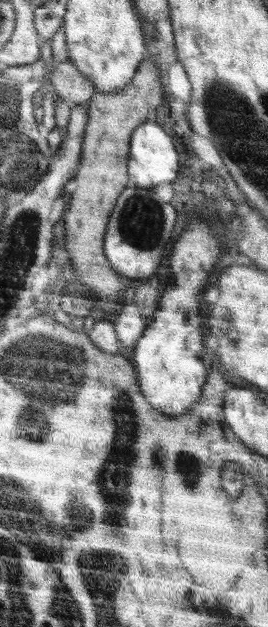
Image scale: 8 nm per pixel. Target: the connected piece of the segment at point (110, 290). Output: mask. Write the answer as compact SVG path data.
M149 58L141 62L138 72L131 80L129 86L117 93L94 94L93 98L87 102L88 123L85 127L82 142L82 159L76 176L74 177L76 190L72 192L70 204L67 206L65 215L66 246L71 254L71 276L80 282L85 282L87 286L95 292L95 302L108 314L107 319L115 319L122 306L129 302L127 295L127 283L132 284L133 280L119 274L118 270L107 260L104 253L104 236L107 230L107 223L112 208L117 202L118 196L125 187L133 186L130 176L130 141L138 126L149 120L149 114L155 112L155 108L161 104L163 98L163 86L159 78L159 70L155 66L153 59Z

